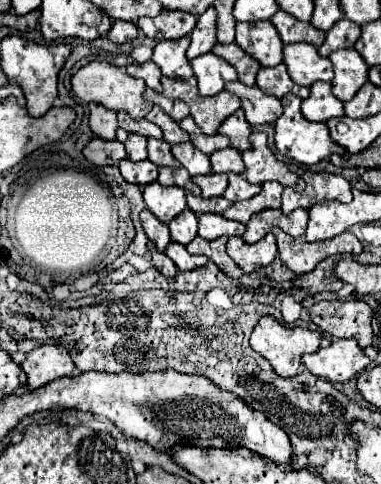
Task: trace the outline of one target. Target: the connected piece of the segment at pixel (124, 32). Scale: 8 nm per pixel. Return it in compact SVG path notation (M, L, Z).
M113 21L111 31L107 33L109 41L113 43L127 43L137 37L137 25L135 23L123 23L123 21Z

